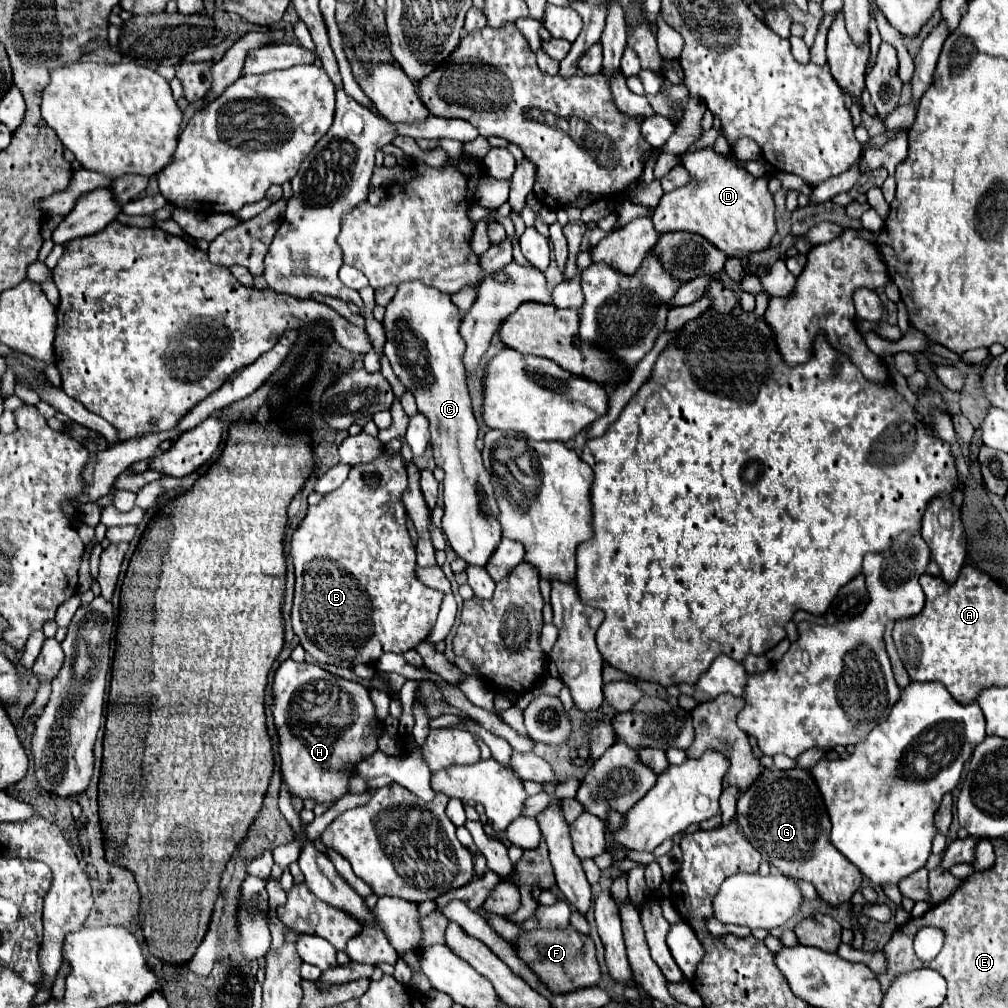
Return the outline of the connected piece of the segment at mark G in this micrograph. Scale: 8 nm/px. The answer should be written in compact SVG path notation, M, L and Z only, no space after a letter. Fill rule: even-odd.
M764 769L764 775L738 797L736 821L752 847L762 855L762 861L786 875L812 883L826 903L848 903L860 887L860 871L830 843L830 817L816 779L808 769Z

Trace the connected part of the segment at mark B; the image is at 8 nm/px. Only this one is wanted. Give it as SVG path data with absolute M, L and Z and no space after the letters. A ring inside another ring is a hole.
M386 449L382 451L380 457L376 457L374 461L366 463L366 465L356 465L350 469L348 479L342 483L342 487L338 487L336 491L328 493L322 497L322 501L316 507L310 507L306 513L306 519L302 521L302 525L294 531L292 535L292 543L290 543L290 555L292 555L292 563L294 563L294 575L296 575L296 589L294 589L294 605L292 605L292 627L294 633L300 637L300 645L320 663L320 665L336 665L336 667L354 667L358 663L368 663L374 665L384 653L392 651L392 653L406 653L410 649L414 649L420 641L424 641L430 633L430 629L436 623L436 615L440 611L444 593L432 587L426 587L418 575L416 575L416 549L410 541L408 529L406 529L406 509L400 501L400 493L408 487L408 477L406 477L406 465L400 457L400 453L388 453Z

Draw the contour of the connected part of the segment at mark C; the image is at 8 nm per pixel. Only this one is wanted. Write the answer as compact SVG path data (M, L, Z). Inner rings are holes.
M414 279L398 285L396 295L386 305L382 323L388 337L384 353L400 383L414 395L418 411L426 415L434 461L444 471L442 531L456 555L468 565L486 565L502 533L490 473L476 449L478 427L466 389L462 363L466 343L460 335L460 311L448 295Z

